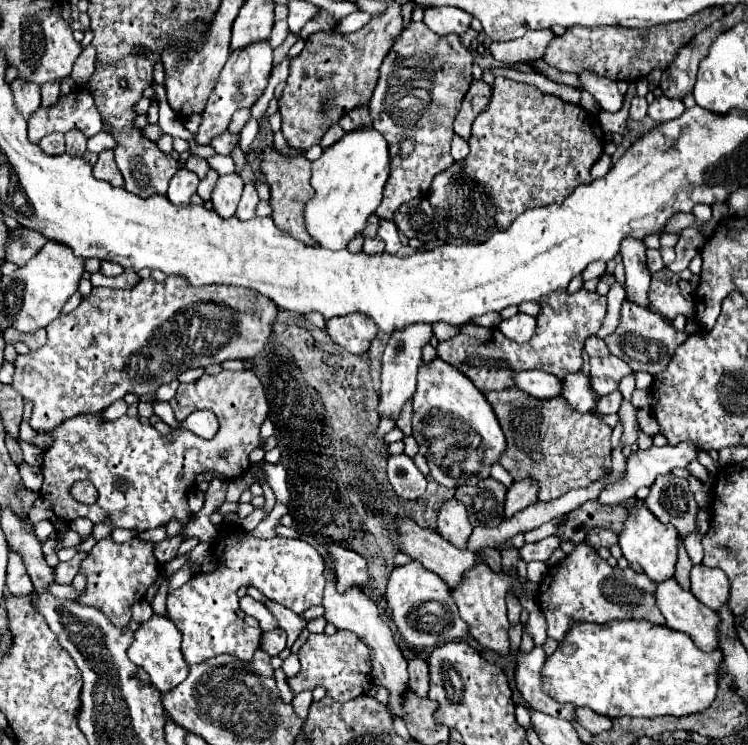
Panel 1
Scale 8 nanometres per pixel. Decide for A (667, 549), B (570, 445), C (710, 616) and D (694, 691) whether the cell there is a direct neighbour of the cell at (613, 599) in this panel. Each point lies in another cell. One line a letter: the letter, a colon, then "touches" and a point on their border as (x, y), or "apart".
A: touches (648, 577)
B: apart
C: touches (656, 604)
D: touches (608, 621)

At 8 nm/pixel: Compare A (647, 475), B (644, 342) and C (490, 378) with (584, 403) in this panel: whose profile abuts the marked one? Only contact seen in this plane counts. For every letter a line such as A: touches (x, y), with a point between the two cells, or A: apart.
A: apart
B: apart
C: touches (571, 372)

